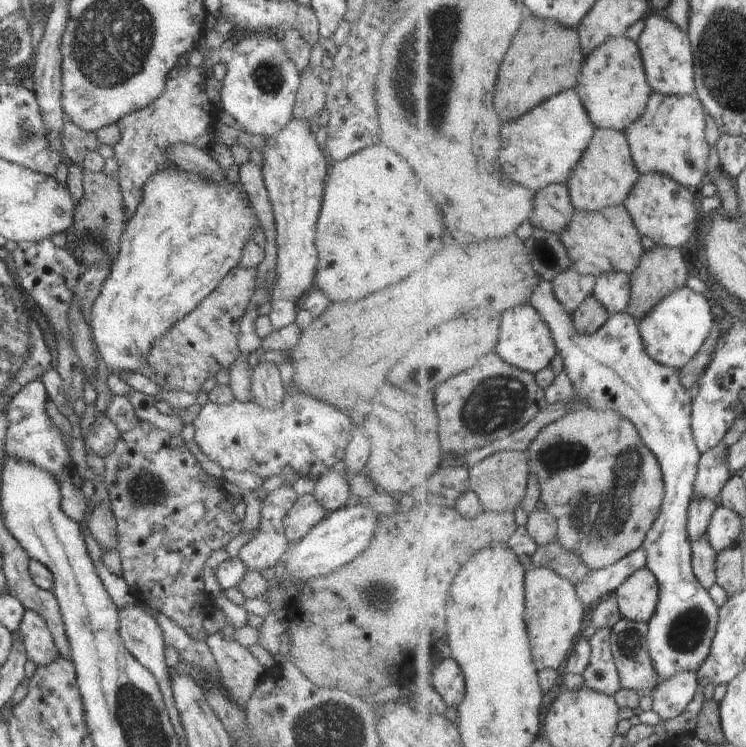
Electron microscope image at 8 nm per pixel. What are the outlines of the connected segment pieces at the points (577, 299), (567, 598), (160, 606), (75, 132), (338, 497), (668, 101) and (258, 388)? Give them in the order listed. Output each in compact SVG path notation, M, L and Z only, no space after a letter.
M572 266L559 274L553 284L556 296L575 314L590 295L596 294L597 276L581 273Z
M550 567L532 568L528 580L528 628L532 636L534 660L538 670L562 672L569 656L582 637L586 605L580 600L576 585Z
M140 420L116 437L103 461L107 499L115 518L116 550L120 554L122 577L129 586L129 593L173 620L192 640L206 643L209 635L202 622L214 615L216 606L204 590L202 570L214 550L225 548L232 538L243 532L243 522L234 513L235 506L192 455L180 431L172 434Z
M68 118L64 119L61 141L65 155L73 163L79 164L80 166L82 166L89 152L97 150L102 146L92 131L87 131L76 126Z
M330 472L317 480L311 494L327 514L346 506L346 500L350 496L348 483L341 475L344 472Z
M654 91L643 117L625 130L639 170L670 175L693 190L708 182L712 147L706 140L706 118L707 108L697 95L670 96Z
M272 361L254 363L251 368L251 394L264 408L276 408L283 399L284 387L278 364Z

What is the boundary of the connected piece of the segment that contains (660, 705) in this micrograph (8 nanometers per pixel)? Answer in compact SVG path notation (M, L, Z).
M680 671L662 681L652 692L653 710L663 720L672 720L686 712L690 702L696 698L701 682L696 671Z

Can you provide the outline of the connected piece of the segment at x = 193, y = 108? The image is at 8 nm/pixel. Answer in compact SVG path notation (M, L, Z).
M176 65L169 72L165 82L165 91L160 98L152 101L152 104L141 109L136 109L134 112L123 116L118 122L118 130L121 132L121 138L118 143L114 144L116 160L119 164L117 172L117 181L119 182L121 193L123 196L123 207L127 219L136 212L137 206L140 204L143 184L146 179L156 171L161 171L166 167L176 167L175 164L168 159L163 150L170 145L182 143L187 145L197 146L199 149L208 148L213 140L208 134L208 126L218 120L216 107L211 103L206 95L206 79L208 78L207 70L204 66Z

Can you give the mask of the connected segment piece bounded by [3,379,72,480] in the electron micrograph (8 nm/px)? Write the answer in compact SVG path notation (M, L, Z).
M36 379L25 384L7 406L8 428L3 451L6 457L19 459L43 468L49 475L59 477L62 469L72 461L71 442L63 439L62 433L55 427L50 413L45 410L45 398L48 397L42 381Z

